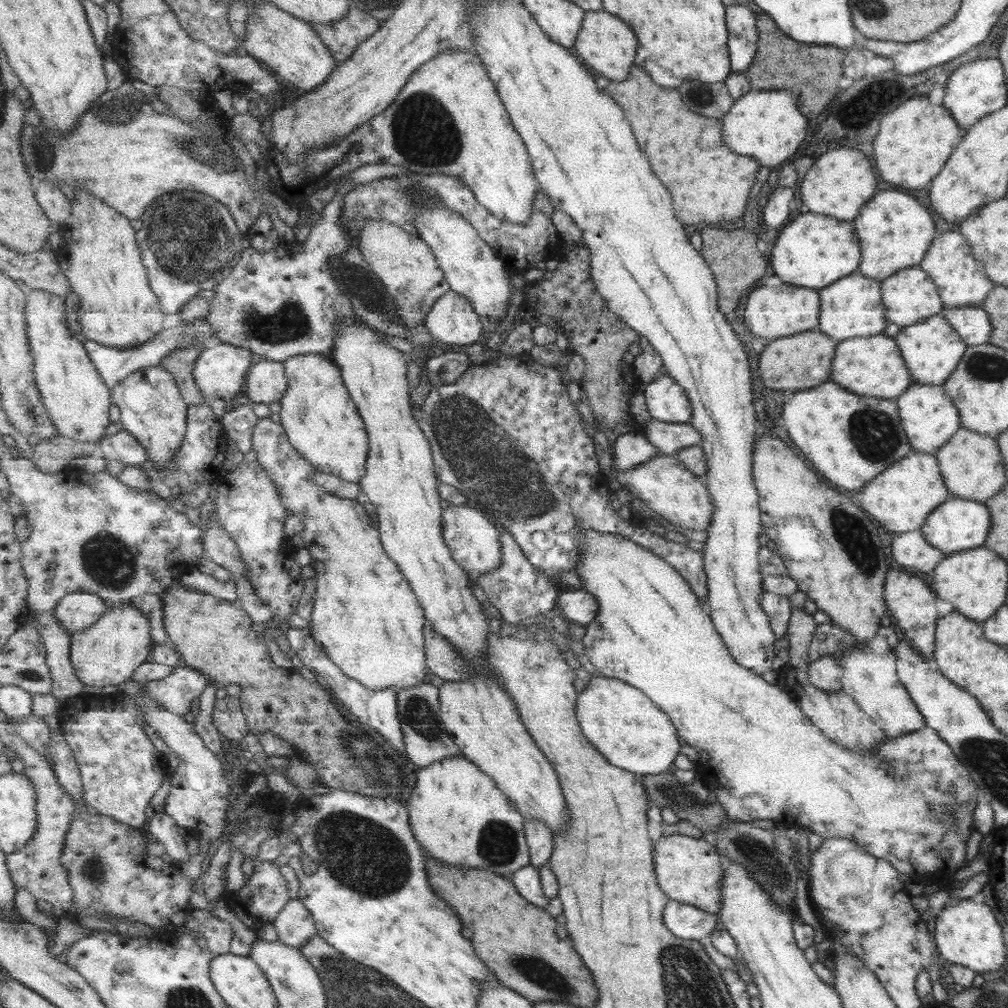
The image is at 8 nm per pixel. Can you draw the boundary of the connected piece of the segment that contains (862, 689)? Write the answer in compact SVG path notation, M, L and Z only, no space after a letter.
M857 644L847 652L843 646L840 646L840 650L830 658L834 658L838 668L843 670L841 689L848 693L848 696L851 696L857 705L872 718L872 722L884 731L884 735L900 737L925 726L925 718L912 702L906 687L900 682L894 653L876 656L869 652L865 645Z

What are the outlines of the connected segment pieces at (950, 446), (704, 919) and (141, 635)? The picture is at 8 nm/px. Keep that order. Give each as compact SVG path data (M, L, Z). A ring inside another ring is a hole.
M960 427L936 452L936 460L951 496L985 502L1007 483L1003 458L997 438Z
M671 899L665 910L665 921L676 936L702 941L707 940L711 933L715 932L718 915L710 914L692 904Z
M135 602L109 609L95 626L73 636L72 661L76 673L88 686L118 687L130 681L140 666L152 657L157 644L152 630L152 621L136 607Z

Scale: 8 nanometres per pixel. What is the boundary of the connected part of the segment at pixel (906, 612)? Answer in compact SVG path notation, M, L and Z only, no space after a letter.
M890 570L886 574L884 583L884 601L886 601L888 616L896 619L898 628L908 644L914 646L914 650L930 660L935 650L935 633L939 620L936 602L938 595L923 579L910 575L910 572L898 572Z

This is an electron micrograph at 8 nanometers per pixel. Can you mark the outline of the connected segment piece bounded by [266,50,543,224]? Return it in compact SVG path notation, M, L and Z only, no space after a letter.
M445 50L439 55L436 55L414 74L411 81L404 87L403 92L400 93L400 96L394 101L394 104L384 111L383 114L376 116L372 121L364 124L358 130L354 130L354 133L340 142L339 145L328 149L312 151L312 153L308 153L300 162L290 162L287 156L282 155L282 151L273 151L272 160L268 162L266 168L268 174L270 174L269 186L283 199L286 199L290 204L293 204L293 206L296 205L299 208L307 208L309 206L308 198L310 198L310 196L314 196L318 190L332 185L334 181L348 176L350 172L352 173L358 170L358 168L362 168L364 164L398 164L398 166L405 167L420 175L451 175L452 177L462 178L464 182L466 182L467 187L474 191L479 201L483 203L484 206L487 206L496 216L499 216L505 221L520 224L528 224L528 221L531 221L536 210L536 192L542 192L543 190L542 183L540 183L540 180L536 177L535 162L532 160L531 152L523 136L520 135L519 130L516 129L514 121L512 121L512 116L510 112L508 112L507 104L500 96L499 87L496 86L496 83L492 80L490 70L488 70L484 64L483 58L476 54L476 52L470 51Z

